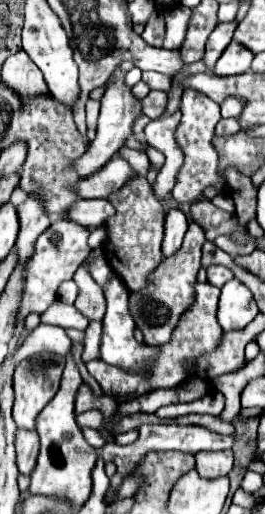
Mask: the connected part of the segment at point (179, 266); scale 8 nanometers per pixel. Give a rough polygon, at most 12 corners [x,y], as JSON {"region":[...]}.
{"region":[[192,221],[178,253],[154,269],[130,315],[164,345],[192,305],[206,237]]}

